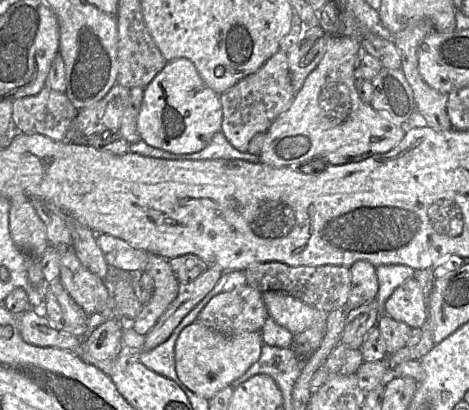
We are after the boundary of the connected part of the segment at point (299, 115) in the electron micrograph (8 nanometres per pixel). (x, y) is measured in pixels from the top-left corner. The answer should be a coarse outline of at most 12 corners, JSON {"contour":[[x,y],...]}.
{"contour":[[357,38],[324,56],[265,132],[259,161],[343,165],[406,128],[364,103]]}

